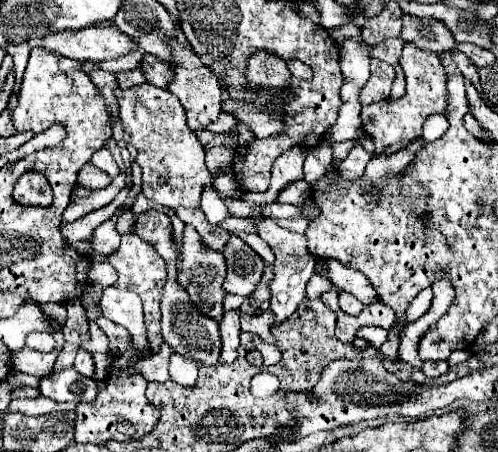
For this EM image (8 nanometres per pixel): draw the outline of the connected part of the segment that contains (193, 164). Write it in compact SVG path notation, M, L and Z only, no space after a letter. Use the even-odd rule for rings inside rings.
M140 84L128 90L114 90L120 102L120 120L124 124L124 140L136 146L136 162L142 166L142 194L168 208L200 208L200 196L206 186L212 184L212 174L204 164L204 148L200 140L186 123L186 114L179 100L172 100L172 94ZM166 140L166 142L154 142ZM168 156L172 156L168 160ZM166 178L166 182L160 182Z

